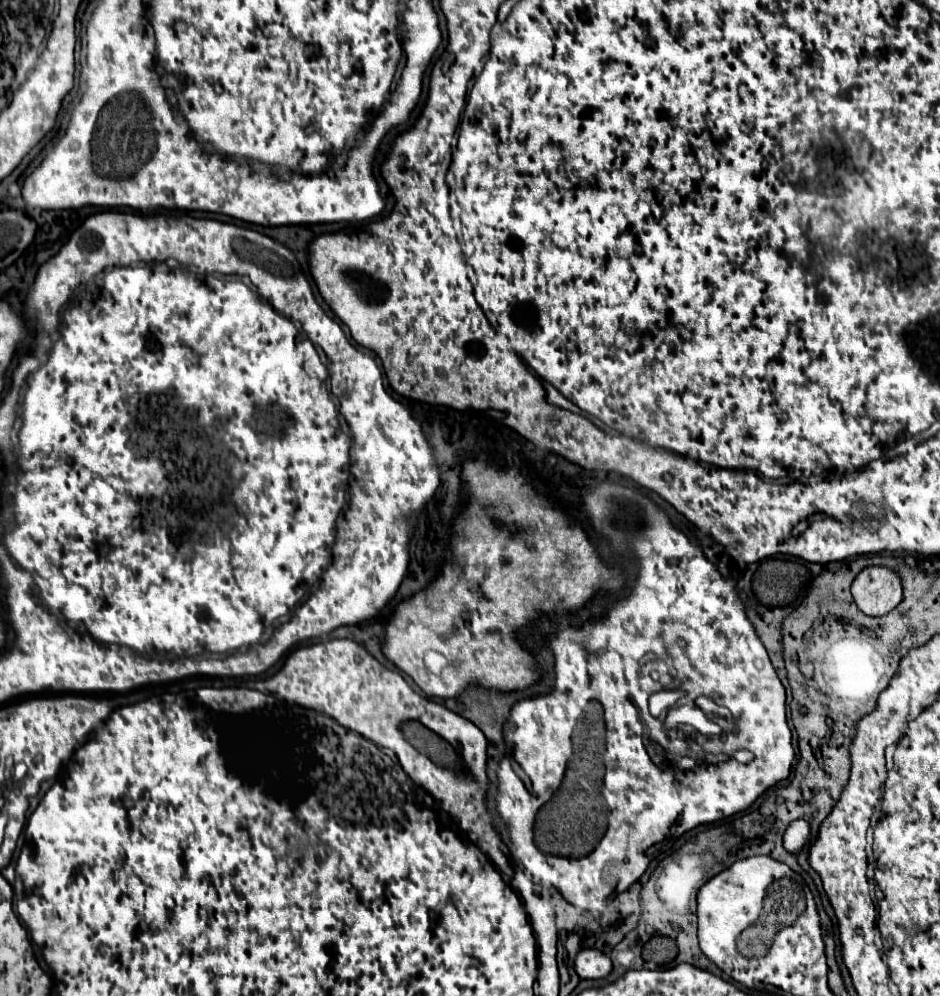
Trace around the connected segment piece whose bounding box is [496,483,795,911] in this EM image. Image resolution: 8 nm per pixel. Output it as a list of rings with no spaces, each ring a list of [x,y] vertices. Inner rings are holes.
[[[603,483],[597,489],[593,489],[585,497],[585,501],[585,509],[591,515],[593,525],[599,527],[599,531],[603,531],[605,535],[609,535],[617,547],[633,549],[633,553],[639,559],[639,577],[635,581],[633,593],[627,599],[613,605],[605,619],[597,623],[585,623],[581,629],[567,627],[551,637],[549,645],[555,653],[555,691],[541,699],[515,705],[507,719],[507,725],[503,727],[503,733],[507,731],[507,743],[513,745],[513,759],[521,767],[523,779],[516,774],[512,763],[507,761],[511,760],[509,757],[504,757],[503,761],[500,761],[496,771],[498,789],[501,791],[497,799],[497,809],[511,831],[515,857],[533,875],[533,879],[557,887],[563,893],[563,897],[579,909],[602,911],[612,895],[624,892],[645,873],[651,861],[646,849],[665,839],[667,835],[677,838],[693,827],[710,825],[744,812],[763,791],[773,787],[777,781],[789,777],[795,751],[791,745],[791,729],[787,725],[785,715],[784,686],[777,679],[777,673],[767,657],[765,647],[757,639],[753,625],[745,617],[743,605],[735,593],[735,583],[725,581],[715,569],[715,565],[711,565],[705,559],[701,549],[693,547],[689,539],[669,523],[667,515],[659,511],[653,501],[639,495],[637,491],[613,483]],[[669,669],[677,669],[675,681],[679,681],[681,687],[697,685],[697,689],[693,689],[695,693],[701,687],[703,695],[709,695],[715,701],[717,697],[721,697],[721,703],[729,707],[733,713],[735,739],[743,739],[741,747],[753,751],[755,755],[751,763],[741,765],[729,759],[721,765],[699,765],[695,771],[689,773],[681,773],[675,769],[659,769],[653,765],[645,751],[643,735],[647,735],[651,741],[663,747],[671,765],[677,757],[689,755],[687,743],[663,731],[665,717],[653,719],[653,715],[647,709],[649,695],[663,689],[663,681],[653,681],[651,671],[667,675]],[[577,731],[583,731],[585,735],[581,735],[579,743],[573,743]],[[585,737],[593,737],[595,741],[591,739],[591,743],[583,743]],[[593,743],[597,745],[597,753],[601,755],[599,765],[595,769]],[[533,821],[535,841],[531,831]]]

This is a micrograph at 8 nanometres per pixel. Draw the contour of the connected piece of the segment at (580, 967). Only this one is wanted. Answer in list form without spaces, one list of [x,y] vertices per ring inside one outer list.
[[[581,949],[575,957],[575,971],[581,979],[601,979],[611,971],[611,959],[599,949]]]

